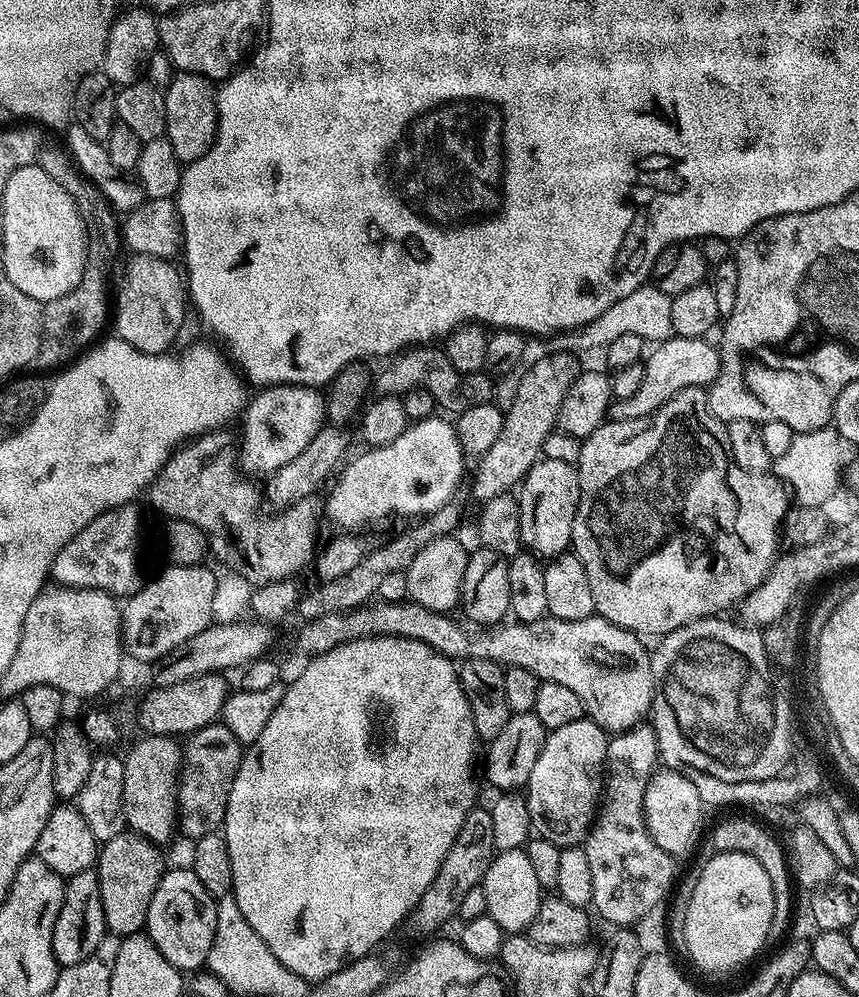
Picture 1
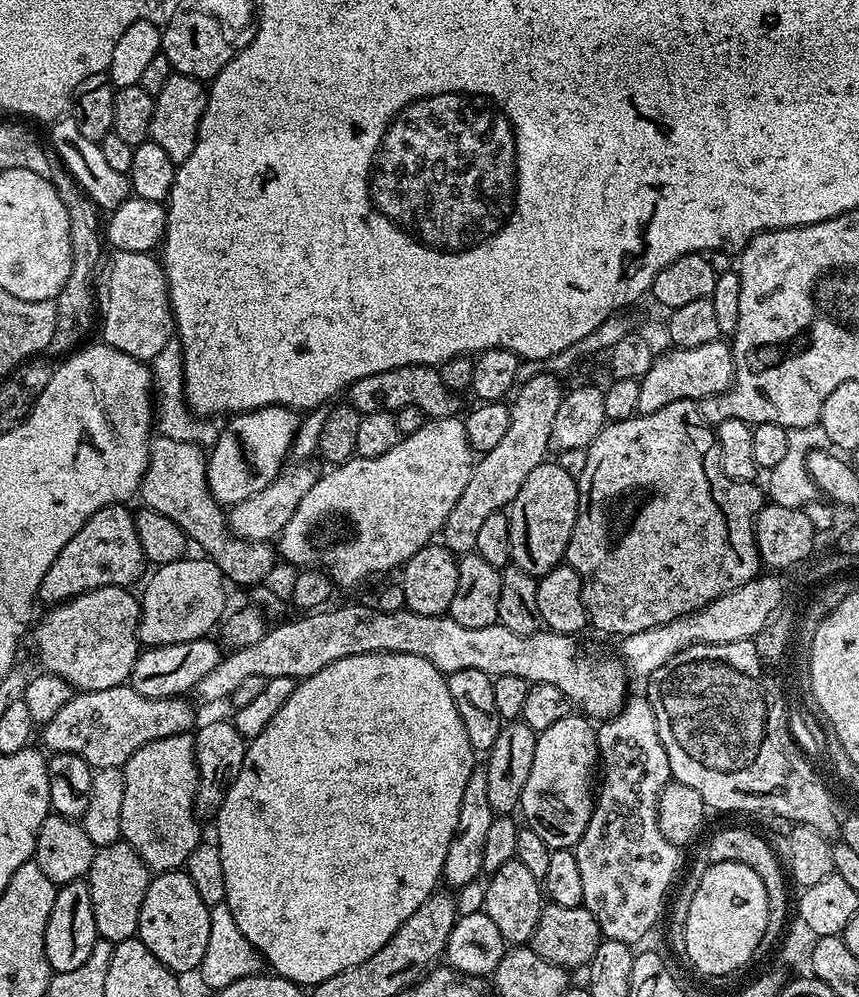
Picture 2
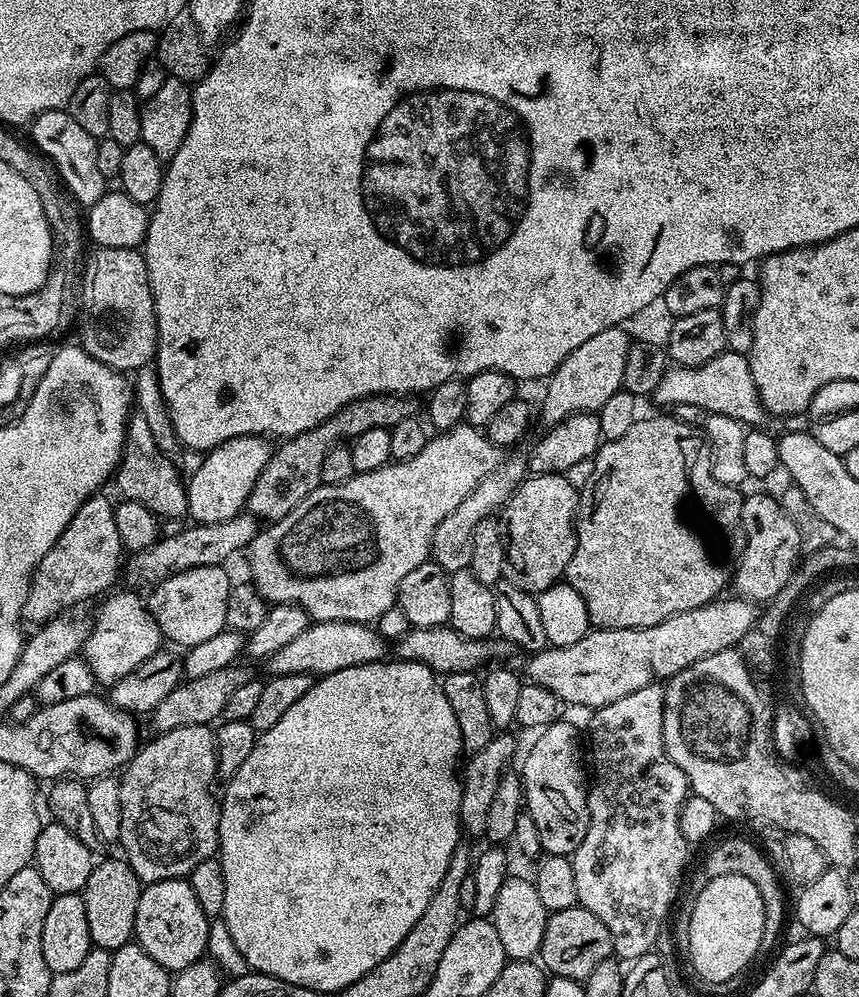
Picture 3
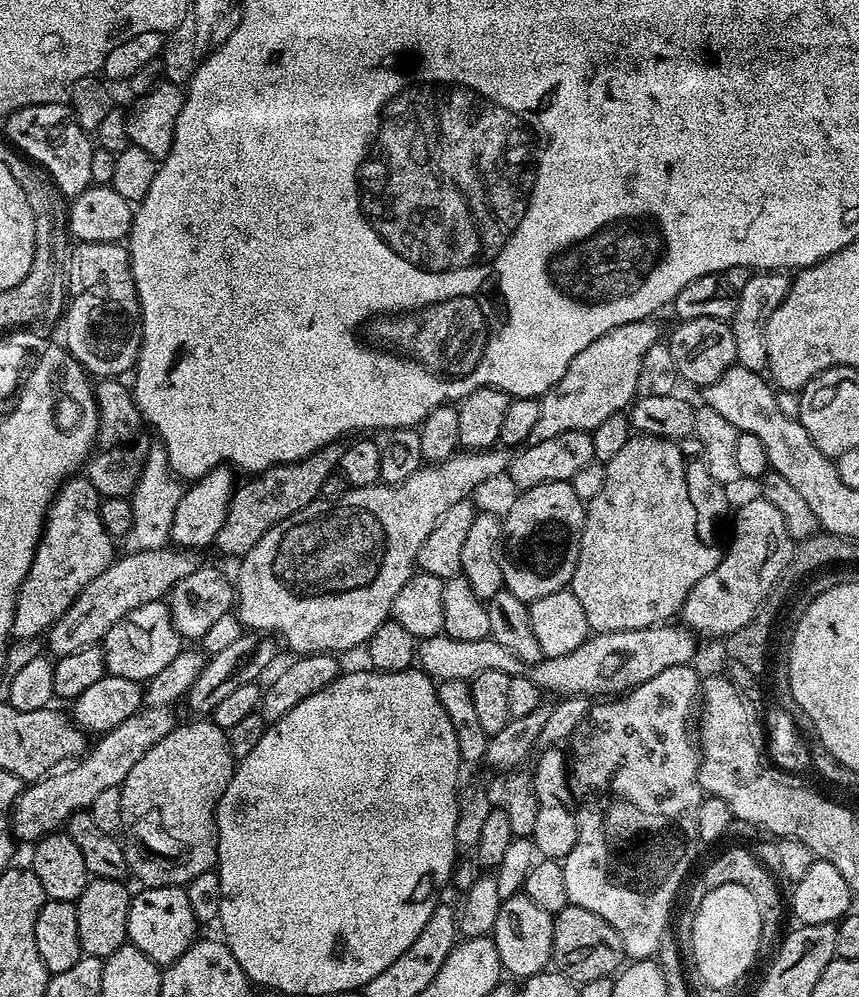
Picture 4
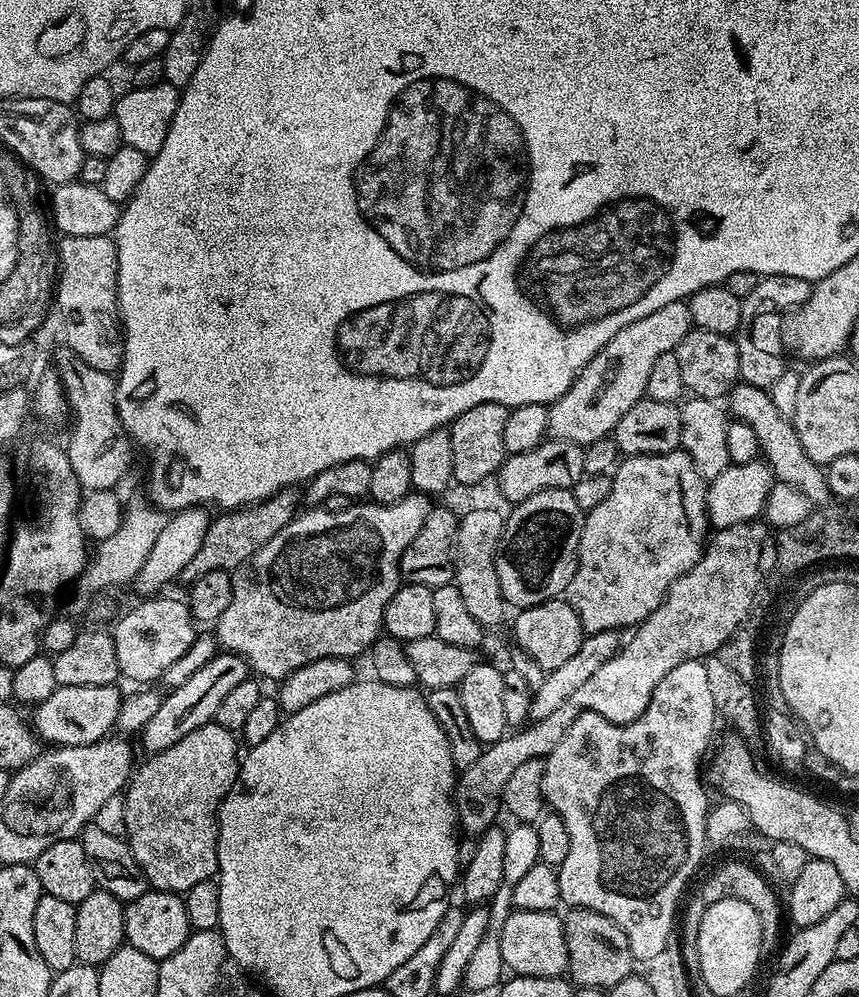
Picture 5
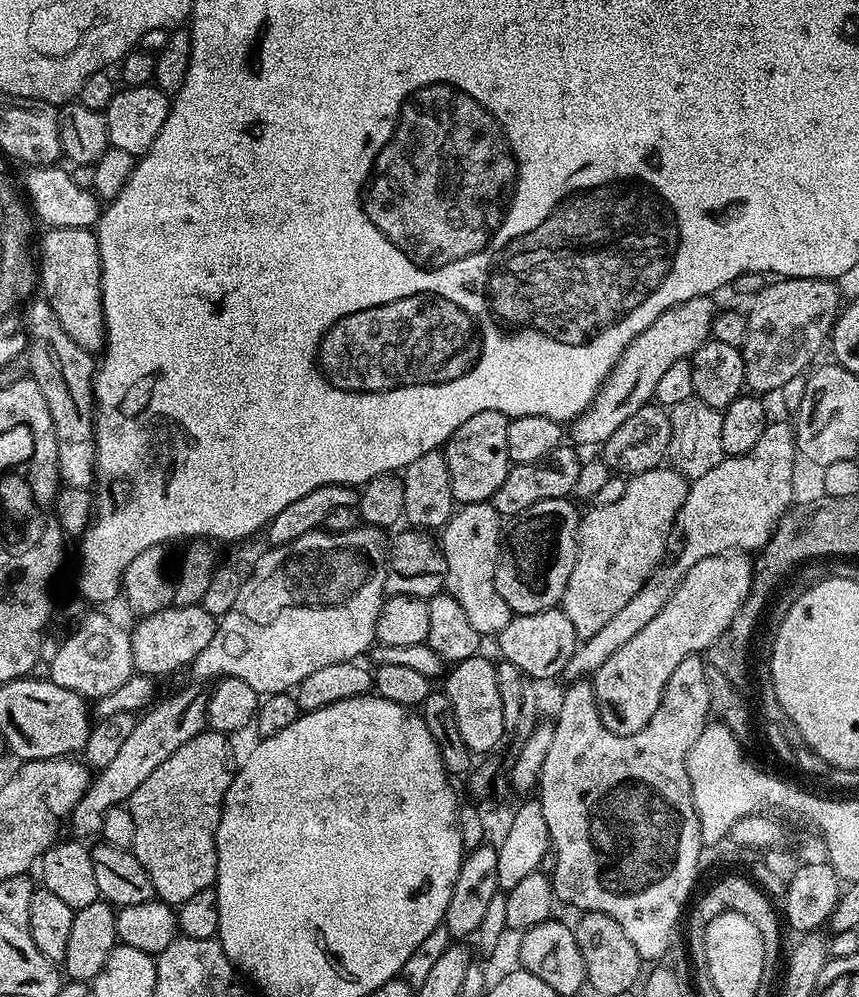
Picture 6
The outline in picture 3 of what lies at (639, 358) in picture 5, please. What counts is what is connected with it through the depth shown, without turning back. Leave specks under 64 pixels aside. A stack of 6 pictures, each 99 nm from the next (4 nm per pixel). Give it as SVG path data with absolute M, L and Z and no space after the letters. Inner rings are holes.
M620 326L601 330L599 334L594 334L594 338L586 338L586 342L582 342L582 346L578 346L578 350L571 352L553 370L552 375L547 377L546 385L548 384L548 389L544 392L545 398L552 400L552 417L550 418L552 424L562 422L579 412L599 413L603 404L613 394L623 389L624 379L622 378L622 370L626 370L626 354L628 353L629 343L629 336Z

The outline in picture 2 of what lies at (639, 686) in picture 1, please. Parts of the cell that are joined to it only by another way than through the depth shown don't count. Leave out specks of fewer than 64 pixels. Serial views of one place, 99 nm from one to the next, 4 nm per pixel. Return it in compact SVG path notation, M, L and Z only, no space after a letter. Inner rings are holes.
M371 603L368 604L344 604L341 608L330 609L329 612L316 610L311 614L297 615L300 616L297 620L285 619L274 626L277 628L269 627L264 635L258 638L258 642L229 651L220 660L218 666L214 666L214 670L210 670L210 674L206 674L206 678L202 678L202 682L196 684L195 695L200 695L208 704L216 704L219 700L227 701L231 698L234 690L238 690L239 684L246 678L254 676L263 676L265 680L283 676L303 678L318 674L318 670L330 666L330 662L338 662L338 658L348 658L350 654L401 652L402 654L418 654L418 658L426 658L426 662L430 662L439 672L445 674L458 670L482 670L487 676L493 678L514 674L514 678L522 678L533 684L558 686L558 690L562 690L562 694L566 694L583 715L596 722L603 722L612 716L617 716L629 699L630 673L625 668L624 661L615 655L594 657L588 652L583 652L579 642L576 641L579 639L575 635L567 636L561 632L541 630L529 636L523 636L514 634L514 630L506 630L506 626L502 626L499 622L490 626L471 628L462 626L462 622L454 622L454 618L447 614L431 616L407 610L384 612Z

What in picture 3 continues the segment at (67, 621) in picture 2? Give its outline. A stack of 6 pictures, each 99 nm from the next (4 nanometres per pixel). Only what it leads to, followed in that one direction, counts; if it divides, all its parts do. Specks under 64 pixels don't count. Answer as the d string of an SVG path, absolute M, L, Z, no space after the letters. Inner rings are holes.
M113 591L108 601L94 612L88 638L82 647L83 659L88 661L101 685L110 686L118 678L126 678L130 670L142 666L146 658L161 651L162 637L158 622L150 614L145 597L132 592Z

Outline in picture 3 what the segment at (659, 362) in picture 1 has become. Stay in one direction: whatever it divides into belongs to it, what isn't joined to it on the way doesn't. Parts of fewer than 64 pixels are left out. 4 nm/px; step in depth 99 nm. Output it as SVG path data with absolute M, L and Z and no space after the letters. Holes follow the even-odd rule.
M731 350L710 358L702 366L670 366L658 382L654 400L671 406L698 406L704 414L726 414L726 418L734 418L745 426L760 426L766 419L760 395L754 386L754 374L750 374L748 356Z

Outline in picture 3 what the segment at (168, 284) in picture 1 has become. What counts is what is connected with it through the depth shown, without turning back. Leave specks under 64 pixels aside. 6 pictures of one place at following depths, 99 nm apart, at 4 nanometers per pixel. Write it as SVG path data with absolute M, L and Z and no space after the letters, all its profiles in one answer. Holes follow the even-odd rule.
M96 248L93 253L90 260L92 258L96 265L84 284L84 301L80 304L79 347L107 368L114 368L121 374L135 373L137 369L153 363L157 349L154 294L150 290L143 251L140 248Z

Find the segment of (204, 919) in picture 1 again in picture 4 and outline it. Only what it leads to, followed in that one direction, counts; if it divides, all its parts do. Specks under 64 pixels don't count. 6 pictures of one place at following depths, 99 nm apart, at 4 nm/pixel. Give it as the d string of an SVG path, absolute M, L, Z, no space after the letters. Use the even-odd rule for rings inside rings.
M170 884L161 888L144 886L139 890L141 892L137 891L132 897L128 915L128 940L156 964L173 964L198 936L194 910L190 910L190 898L186 898L183 887Z

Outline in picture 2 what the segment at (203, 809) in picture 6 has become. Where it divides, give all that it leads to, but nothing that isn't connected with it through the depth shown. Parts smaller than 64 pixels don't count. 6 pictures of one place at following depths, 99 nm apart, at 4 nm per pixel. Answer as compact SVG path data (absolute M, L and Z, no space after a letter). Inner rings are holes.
M189 733L170 734L170 738L158 738L142 746L123 766L126 791L122 793L123 843L129 844L140 855L142 862L153 873L180 870L187 865L188 855L202 842L196 810L196 787L200 775L196 769L196 742Z

